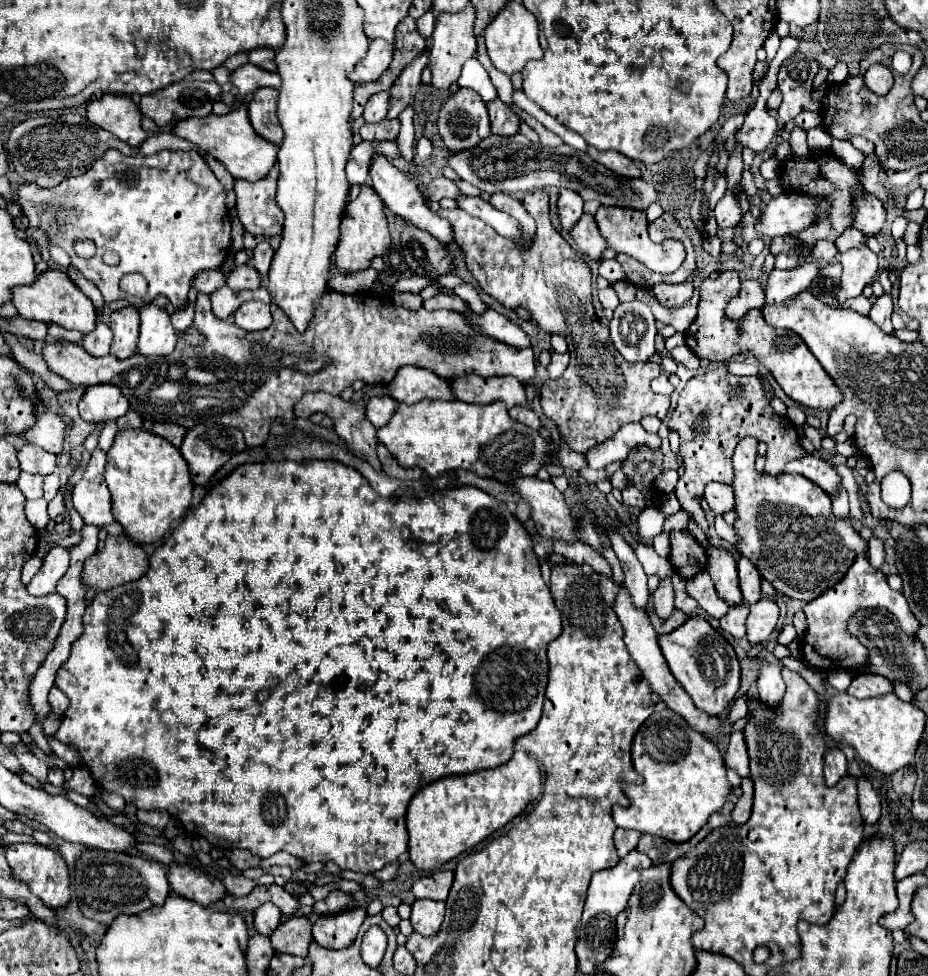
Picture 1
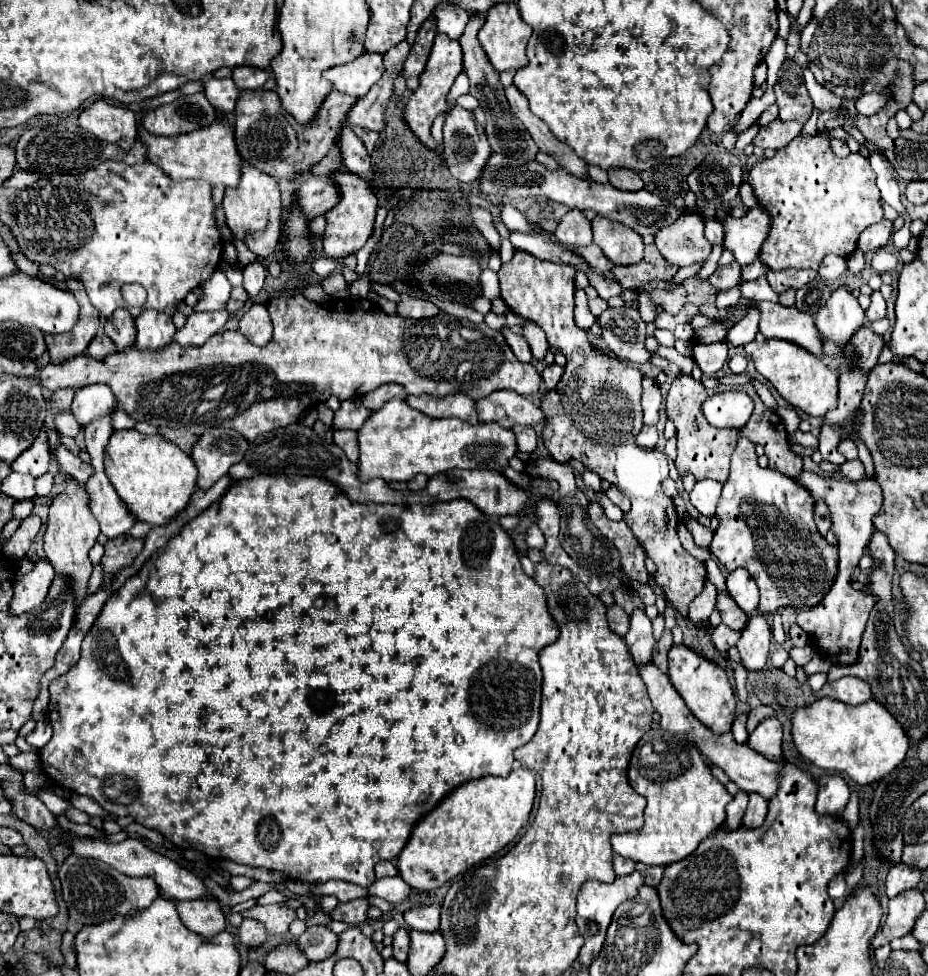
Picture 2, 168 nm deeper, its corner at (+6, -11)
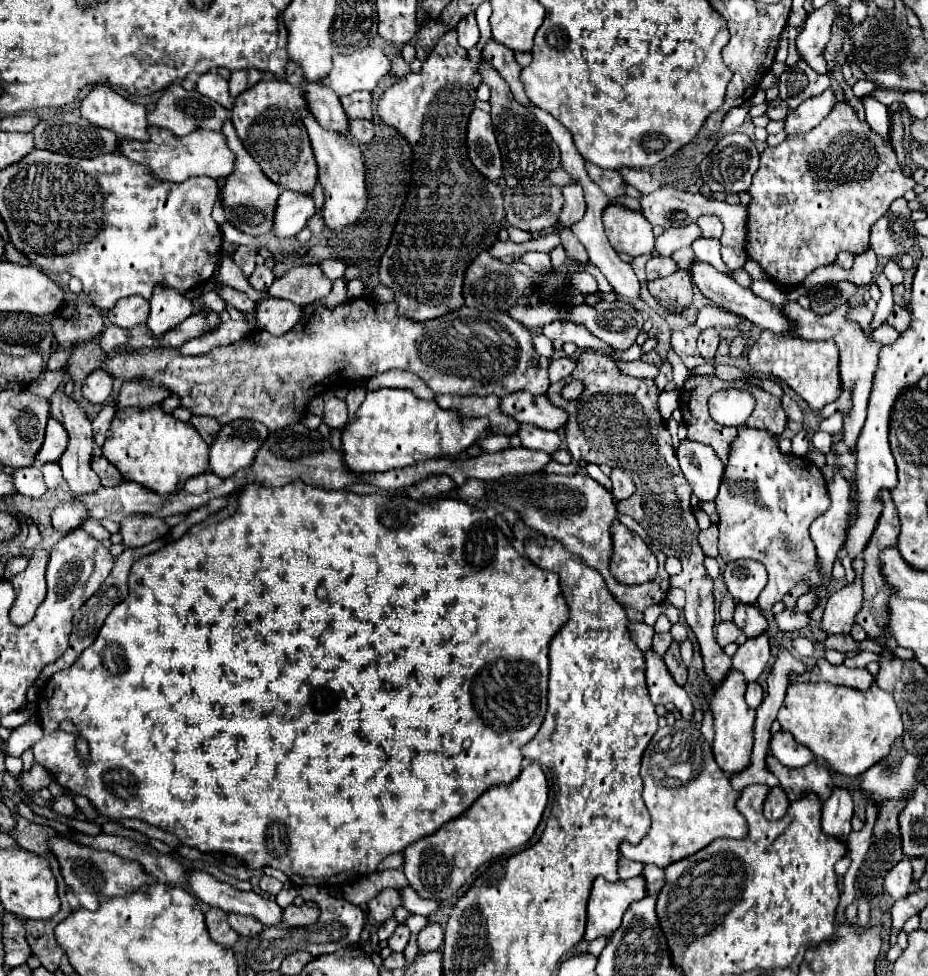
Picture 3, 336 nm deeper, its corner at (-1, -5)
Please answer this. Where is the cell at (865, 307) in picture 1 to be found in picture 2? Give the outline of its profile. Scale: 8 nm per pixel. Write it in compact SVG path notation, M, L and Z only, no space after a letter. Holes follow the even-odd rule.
M874 291L871 295L871 304L865 311L865 315L870 320L880 320L886 317L886 302L880 291Z

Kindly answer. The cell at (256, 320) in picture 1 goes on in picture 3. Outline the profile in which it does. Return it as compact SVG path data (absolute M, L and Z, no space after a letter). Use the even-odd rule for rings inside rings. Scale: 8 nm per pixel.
M264 299L258 303L256 319L260 323L260 329L272 333L272 335L284 335L288 333L302 317L302 307L286 301L286 299Z

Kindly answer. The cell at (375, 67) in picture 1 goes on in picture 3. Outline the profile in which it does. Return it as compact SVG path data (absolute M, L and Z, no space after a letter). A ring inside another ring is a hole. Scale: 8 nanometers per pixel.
M364 47L354 53L334 57L328 85L338 97L354 91L372 91L388 71L390 61L384 51L378 47Z

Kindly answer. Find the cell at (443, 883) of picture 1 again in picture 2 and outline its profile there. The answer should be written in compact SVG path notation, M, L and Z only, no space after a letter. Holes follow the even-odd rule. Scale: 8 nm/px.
M441 903L411 907L405 911L405 923L411 929L437 931L439 929L439 913L441 913Z

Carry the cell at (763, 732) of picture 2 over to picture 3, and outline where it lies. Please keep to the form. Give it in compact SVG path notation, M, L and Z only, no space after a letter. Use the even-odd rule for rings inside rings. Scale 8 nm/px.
M780 731L778 735L774 735L774 739L770 741L772 747L772 755L786 767L796 769L802 765L812 763L816 757L808 747L802 747L800 743L794 741L794 737L788 737L788 733Z

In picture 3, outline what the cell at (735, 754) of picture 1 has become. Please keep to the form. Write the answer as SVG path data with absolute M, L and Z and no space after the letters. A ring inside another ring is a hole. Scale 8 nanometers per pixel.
M758 681L748 683L748 691L746 691L746 701L748 701L748 705L750 705L752 709L756 709L756 707L762 703L762 699L764 699L764 689L762 689L762 685L760 685Z

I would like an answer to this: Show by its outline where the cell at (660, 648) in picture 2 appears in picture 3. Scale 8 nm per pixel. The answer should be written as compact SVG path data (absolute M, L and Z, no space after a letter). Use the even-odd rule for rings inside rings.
M676 643L670 645L670 649L666 651L664 655L664 663L672 675L672 679L678 683L678 685L684 685L686 683L686 665L682 663L680 659L680 647Z

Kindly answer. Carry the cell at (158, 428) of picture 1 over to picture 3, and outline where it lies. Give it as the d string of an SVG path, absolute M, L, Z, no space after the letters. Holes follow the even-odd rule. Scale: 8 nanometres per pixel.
M192 417L190 423L196 425L198 433L204 437L204 441L206 441L208 445L214 441L214 437L216 437L216 435L220 433L220 429L222 429L222 425L216 423L212 417Z

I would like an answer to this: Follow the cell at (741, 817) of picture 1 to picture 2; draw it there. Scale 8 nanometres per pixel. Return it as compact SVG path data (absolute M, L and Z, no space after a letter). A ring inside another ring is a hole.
M749 793L749 805L741 819L741 827L747 827L747 829L759 827L765 821L765 811L767 811L767 801L757 793Z

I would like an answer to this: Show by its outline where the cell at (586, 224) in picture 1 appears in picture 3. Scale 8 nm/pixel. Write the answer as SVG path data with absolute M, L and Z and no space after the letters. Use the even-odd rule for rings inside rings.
M572 183L572 185L562 187L562 195L564 195L564 207L560 211L560 223L570 227L584 217L584 211L586 211L584 193L582 193L580 185Z

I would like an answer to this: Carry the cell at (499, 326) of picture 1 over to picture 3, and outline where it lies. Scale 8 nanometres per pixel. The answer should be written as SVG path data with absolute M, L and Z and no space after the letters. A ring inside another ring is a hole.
M536 335L536 337L534 337L534 345L536 345L536 351L538 351L540 355L552 359L552 355L554 355L554 345L552 345L552 341L550 341L548 337Z

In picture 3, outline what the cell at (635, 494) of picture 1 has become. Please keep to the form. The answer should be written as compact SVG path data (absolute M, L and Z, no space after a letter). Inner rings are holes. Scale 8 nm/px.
M612 469L610 473L610 481L612 481L612 495L616 497L616 501L620 499L628 499L636 487L634 487L634 481L630 479L628 473L624 473L622 469Z

